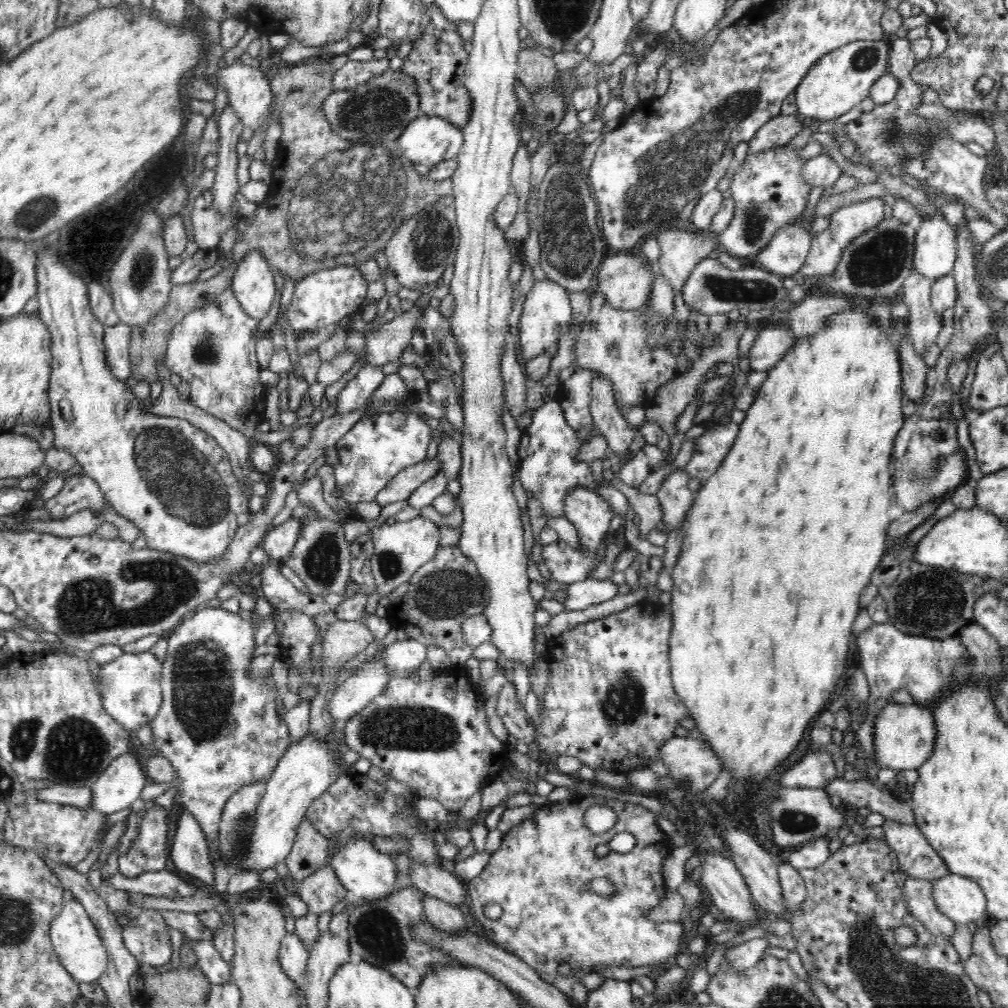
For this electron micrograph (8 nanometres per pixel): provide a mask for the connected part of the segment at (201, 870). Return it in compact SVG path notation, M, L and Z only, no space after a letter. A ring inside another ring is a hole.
M184 806L176 807L176 811L181 815L170 850L175 870L198 878L204 884L214 884L214 865L210 861L209 846L202 827Z

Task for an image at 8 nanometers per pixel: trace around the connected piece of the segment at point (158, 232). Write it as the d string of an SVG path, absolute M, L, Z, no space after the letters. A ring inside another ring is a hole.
M152 210L144 212L139 227L122 250L108 278L114 308L120 320L146 330L149 320L161 311L169 299L172 272L163 239L162 217Z

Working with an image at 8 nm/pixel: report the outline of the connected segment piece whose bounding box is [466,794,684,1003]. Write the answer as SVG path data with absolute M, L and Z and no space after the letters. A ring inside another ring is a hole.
M576 794L569 801L546 803L518 826L511 828L502 839L500 847L491 854L484 870L466 882L470 899L470 912L476 917L486 937L504 950L519 956L527 965L534 968L540 978L559 988L572 1003L586 1002L588 990L582 983L581 975L559 975L560 962L568 962L575 972L594 973L596 966L658 966L672 960L679 954L684 936L681 922L654 922L646 918L646 912L656 908L666 896L666 885L662 876L662 861L670 853L670 846L660 848L658 844L666 842L668 836L659 828L656 813L642 805L594 797L593 795ZM593 804L606 805L618 815L618 822L608 832L596 834L584 822L584 813ZM630 832L635 838L635 847L626 853L610 851L601 858L596 856L596 848L602 843L609 843L614 834ZM594 878L605 878L614 884L616 892L612 896L600 896L593 891L583 890L584 884ZM496 902L503 908L500 918L492 920L484 915L484 905Z

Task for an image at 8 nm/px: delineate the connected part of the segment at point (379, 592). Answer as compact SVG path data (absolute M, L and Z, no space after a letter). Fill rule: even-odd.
M418 515L411 520L399 521L394 524L384 522L369 530L369 533L374 545L370 568L376 588L374 593L367 596L368 602L366 602L365 612L374 614L382 596L408 582L421 566L434 558L436 551L440 548L440 527L428 518Z

